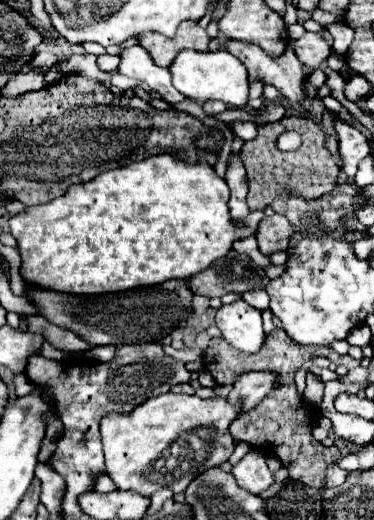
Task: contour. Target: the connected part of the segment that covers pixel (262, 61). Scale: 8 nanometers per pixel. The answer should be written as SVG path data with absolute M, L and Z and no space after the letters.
M240 40L226 42L226 50L232 52L246 66L248 84L270 84L290 102L302 100L306 72L298 56L294 56L291 41L288 42L286 51L278 58L272 58L266 52L262 52L262 48Z

